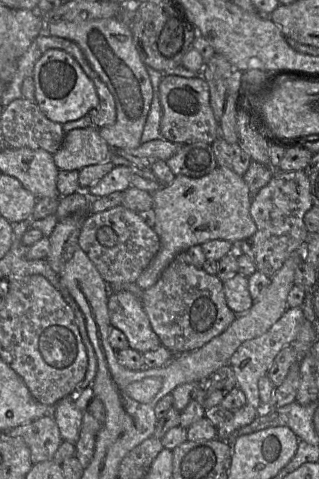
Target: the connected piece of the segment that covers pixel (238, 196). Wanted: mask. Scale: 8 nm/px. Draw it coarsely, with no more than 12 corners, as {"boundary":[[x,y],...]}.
{"boundary":[[176,175],[151,195],[160,249],[152,287],[189,247],[257,230],[243,177]]}

